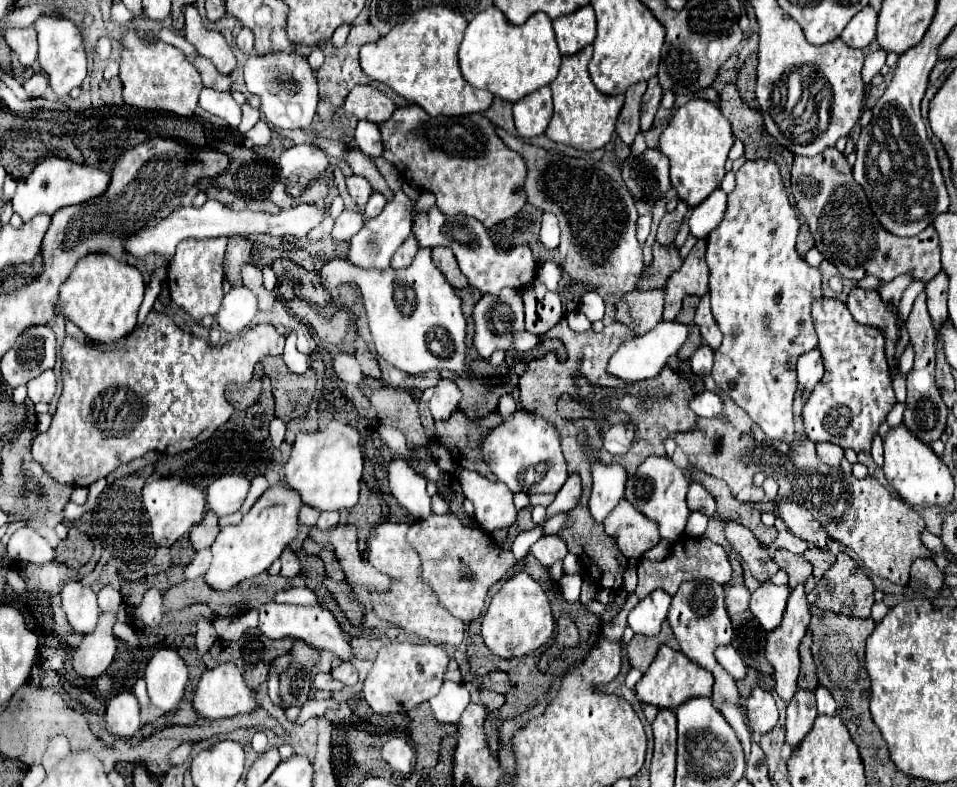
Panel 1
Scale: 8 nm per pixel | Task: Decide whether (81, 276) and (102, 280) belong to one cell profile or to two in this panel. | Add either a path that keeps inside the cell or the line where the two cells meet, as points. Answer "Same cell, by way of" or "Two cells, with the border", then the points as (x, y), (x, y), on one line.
Same cell, by way of (92, 273)

